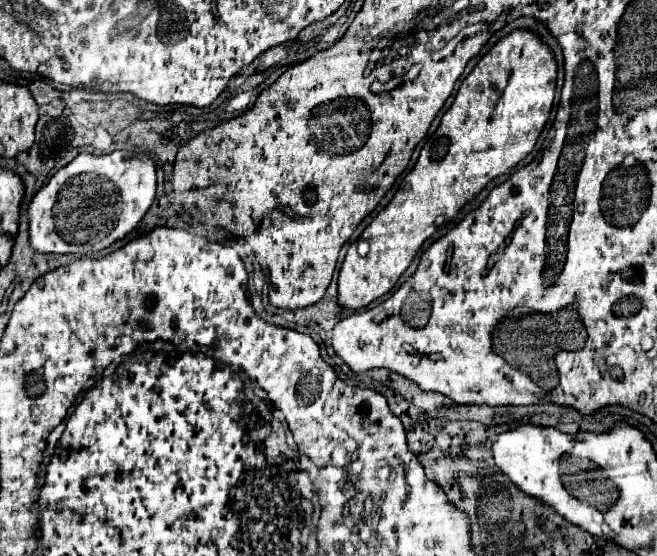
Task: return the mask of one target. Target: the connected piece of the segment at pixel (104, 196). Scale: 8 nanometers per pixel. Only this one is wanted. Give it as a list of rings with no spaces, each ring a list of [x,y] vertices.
[[[116,150],[112,154],[94,156],[78,154],[68,166],[60,168],[48,184],[32,198],[28,208],[30,218],[30,244],[36,252],[54,254],[88,254],[98,252],[122,240],[132,232],[138,222],[148,212],[156,194],[156,166],[146,154],[130,154],[126,150]]]

